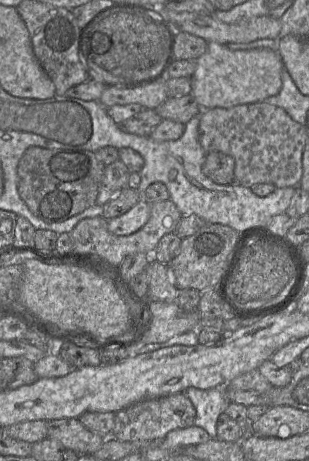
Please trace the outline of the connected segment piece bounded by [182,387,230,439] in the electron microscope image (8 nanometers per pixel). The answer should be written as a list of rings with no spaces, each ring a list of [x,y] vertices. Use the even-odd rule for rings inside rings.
[[[195,387],[187,388],[182,392],[196,409],[194,426],[207,431],[211,439],[217,437],[217,421],[225,412],[230,401],[226,396],[226,389],[212,388],[202,390]]]

